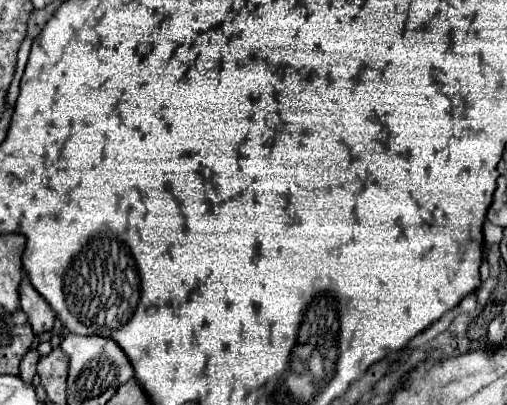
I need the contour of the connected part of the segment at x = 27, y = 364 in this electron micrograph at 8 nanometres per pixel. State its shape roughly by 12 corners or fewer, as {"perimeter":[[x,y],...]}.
{"perimeter":[[28,349],[20,361],[20,377],[26,383],[36,379],[38,349]]}

